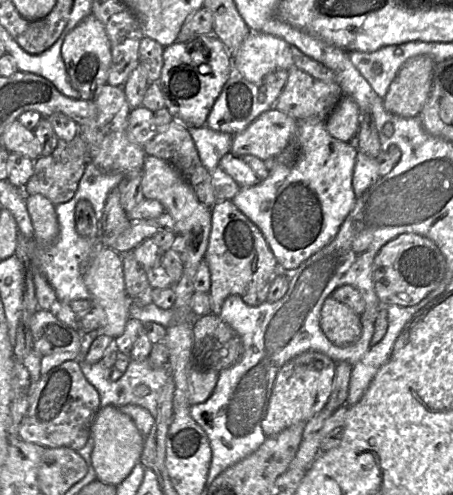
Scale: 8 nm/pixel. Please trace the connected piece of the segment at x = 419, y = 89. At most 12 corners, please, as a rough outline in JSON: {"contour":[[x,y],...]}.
{"contour":[[408,59],[383,98],[385,109],[418,116],[435,64]]}

